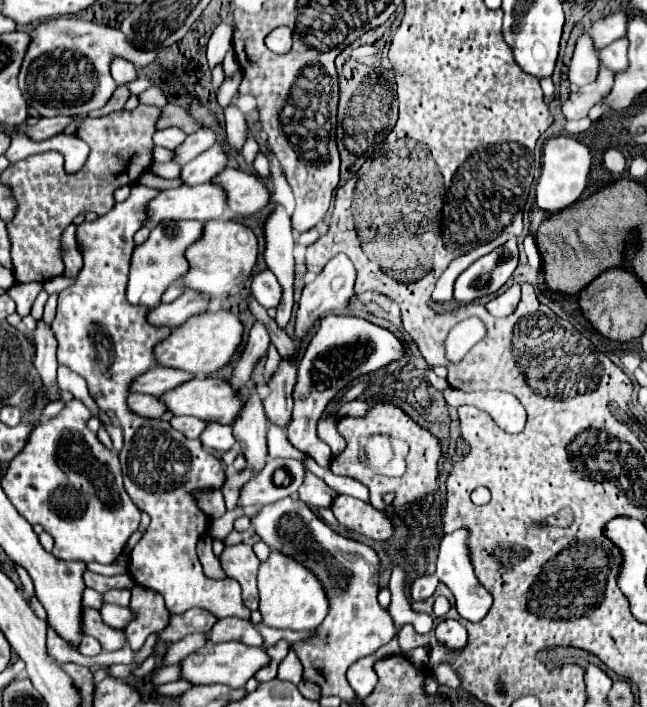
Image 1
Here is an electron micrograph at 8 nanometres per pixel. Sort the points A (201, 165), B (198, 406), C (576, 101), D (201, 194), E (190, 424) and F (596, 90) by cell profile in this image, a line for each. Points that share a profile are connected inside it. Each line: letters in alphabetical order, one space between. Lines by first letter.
A
B
C F
D
E

